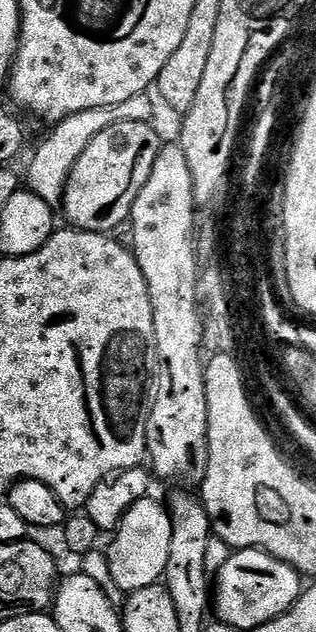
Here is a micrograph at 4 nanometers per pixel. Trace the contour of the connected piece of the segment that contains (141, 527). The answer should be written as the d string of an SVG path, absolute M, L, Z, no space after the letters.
M149 495L136 501L124 514L122 521L113 534L113 541L106 547L105 555L110 575L115 585L124 594L148 588L159 582L165 573L170 559L170 542L173 536L172 518L167 506L155 496Z

